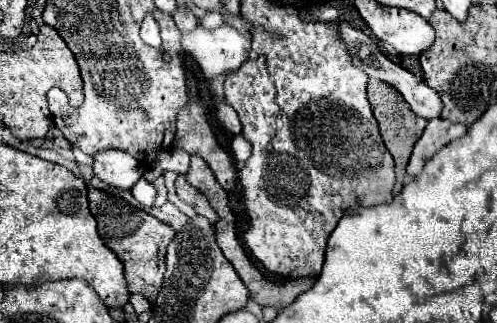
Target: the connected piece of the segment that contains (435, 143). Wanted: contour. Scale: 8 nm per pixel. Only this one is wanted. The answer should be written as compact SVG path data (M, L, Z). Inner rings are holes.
M439 117L437 119L431 119L429 125L425 127L423 135L415 143L411 161L407 165L407 173L411 177L419 175L427 159L431 159L441 147L445 147L447 143L463 137L465 133L467 133L467 127L465 125L455 125L455 123L445 121L445 119L439 119Z

